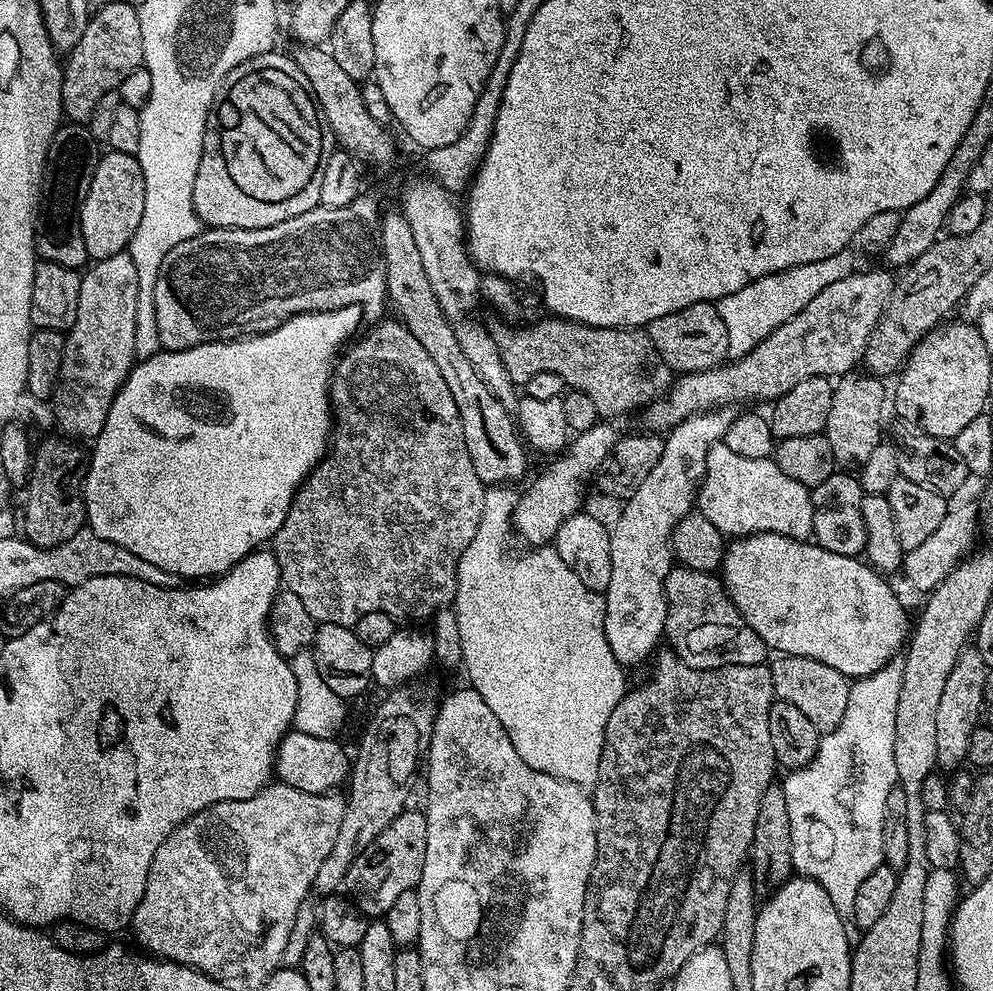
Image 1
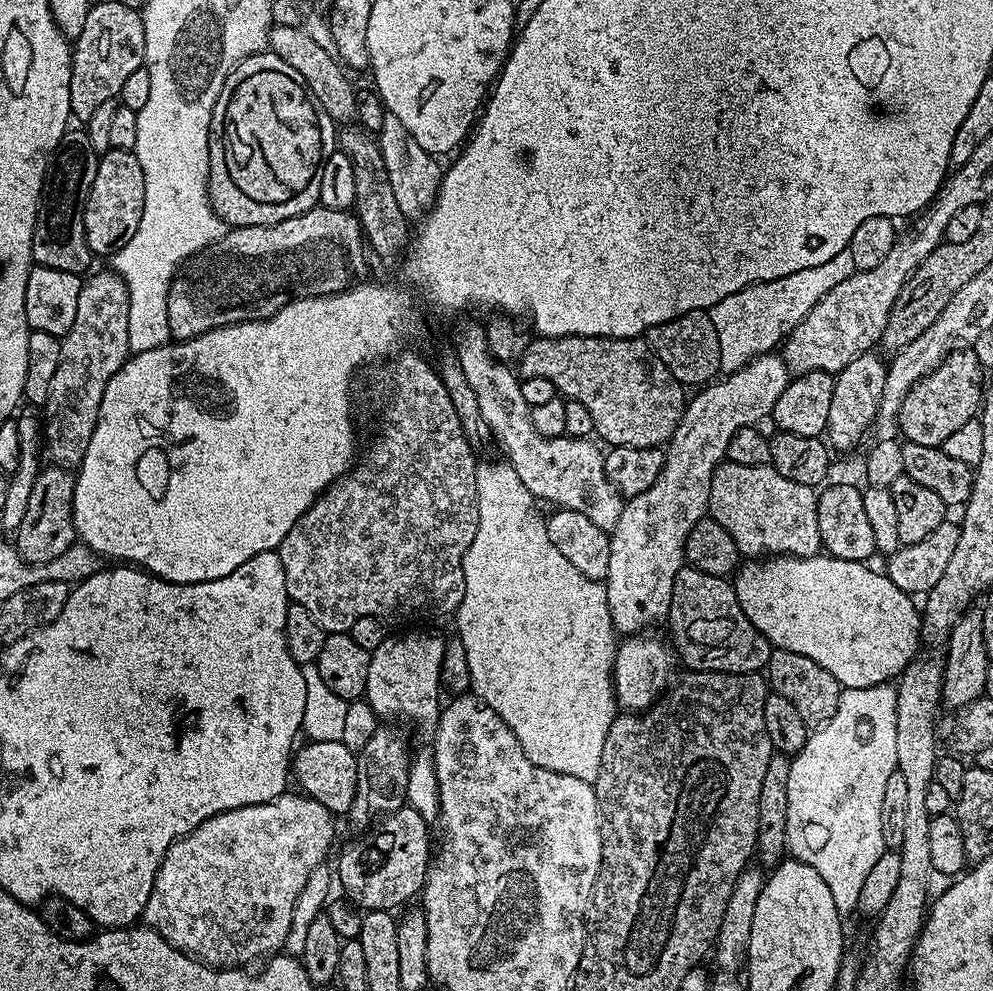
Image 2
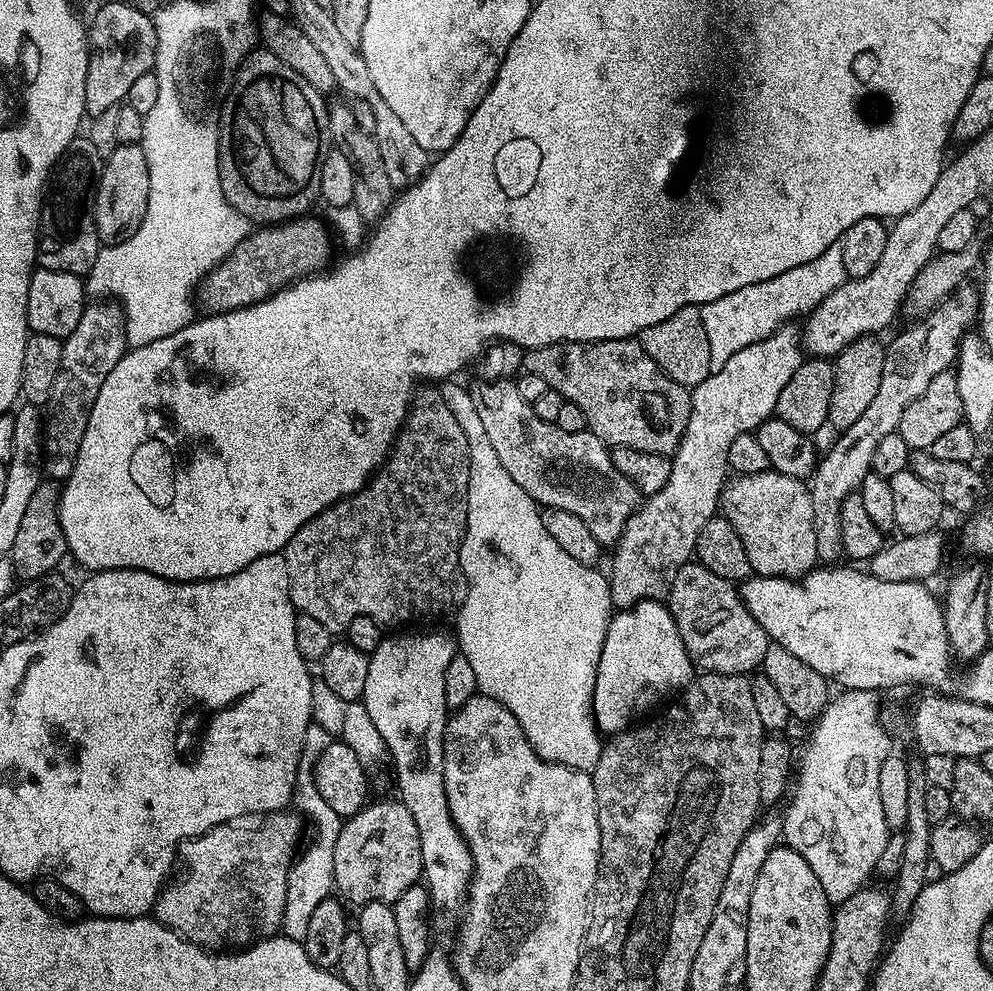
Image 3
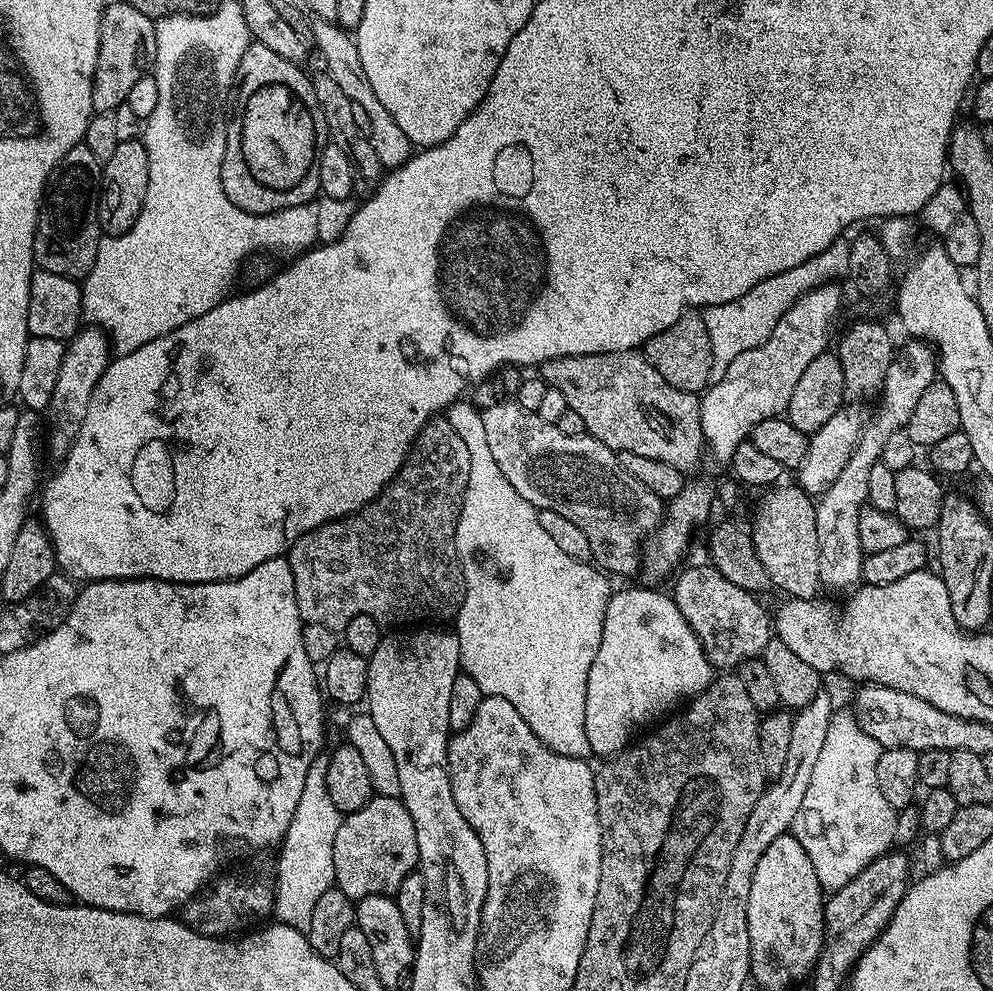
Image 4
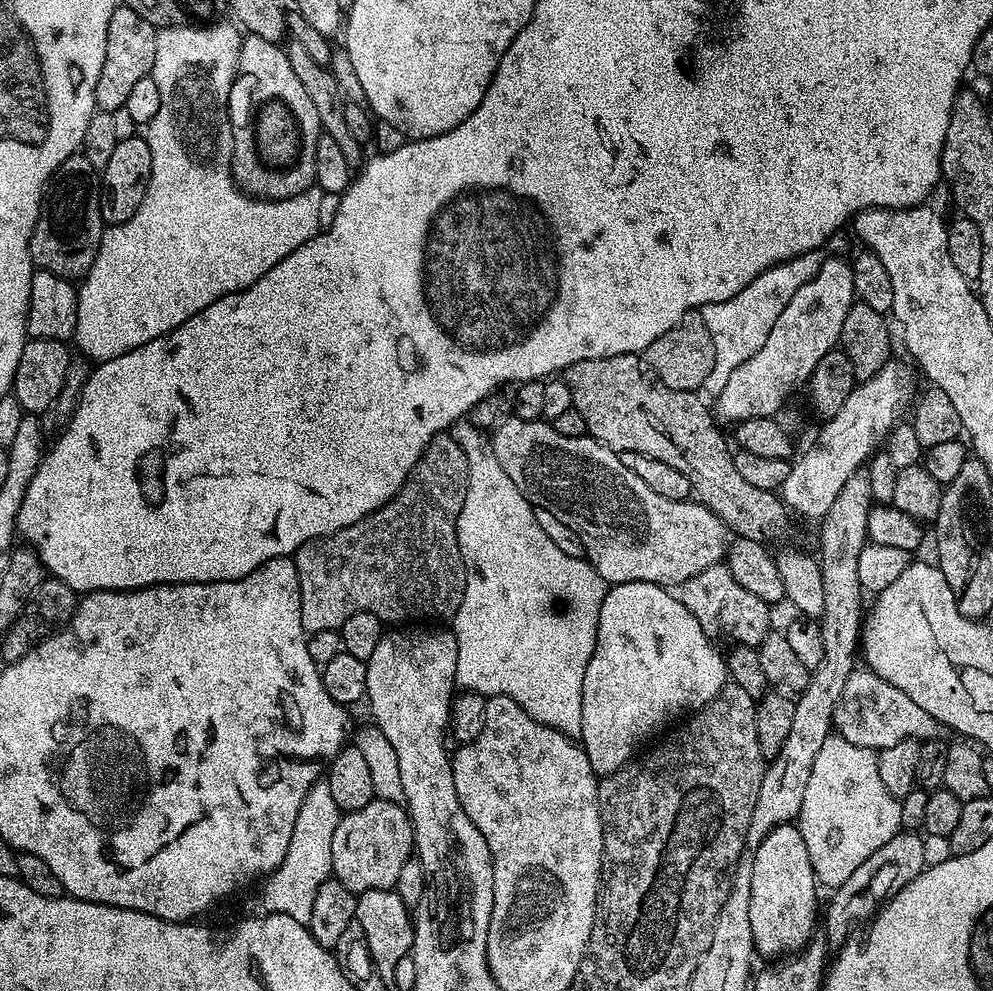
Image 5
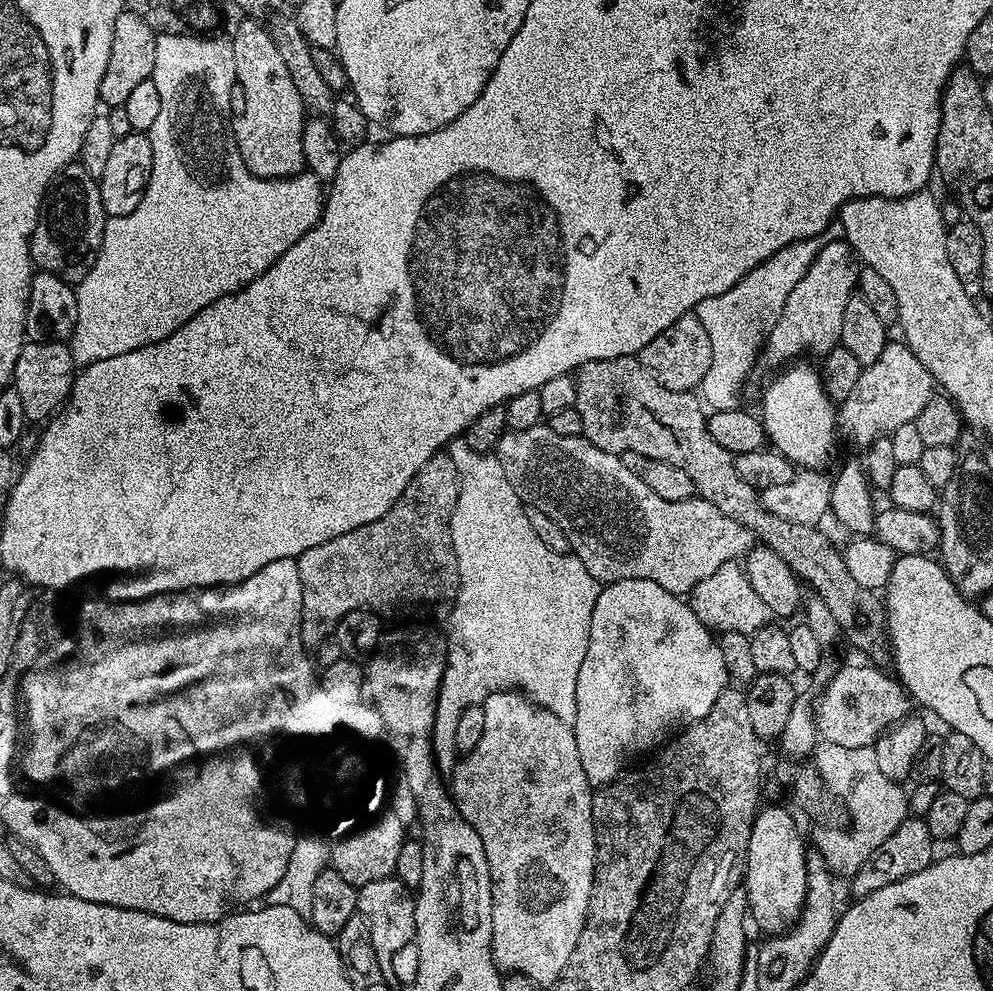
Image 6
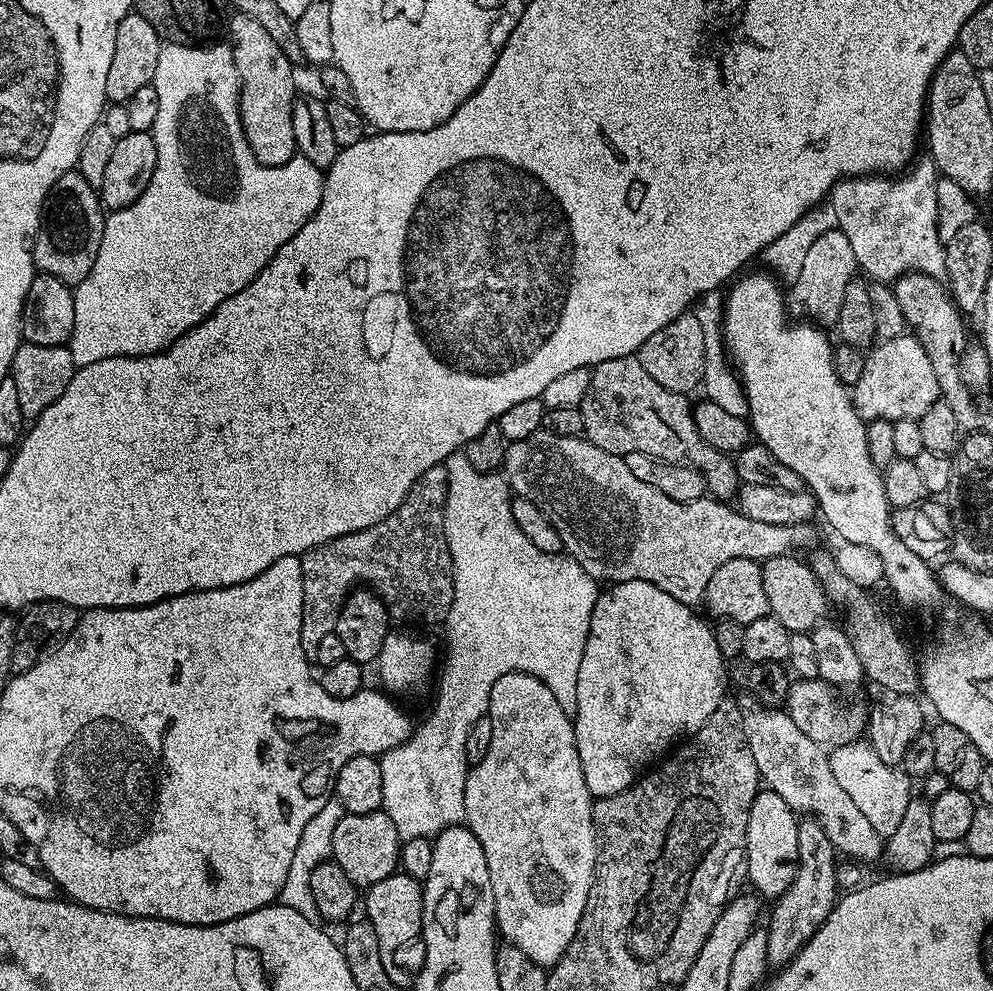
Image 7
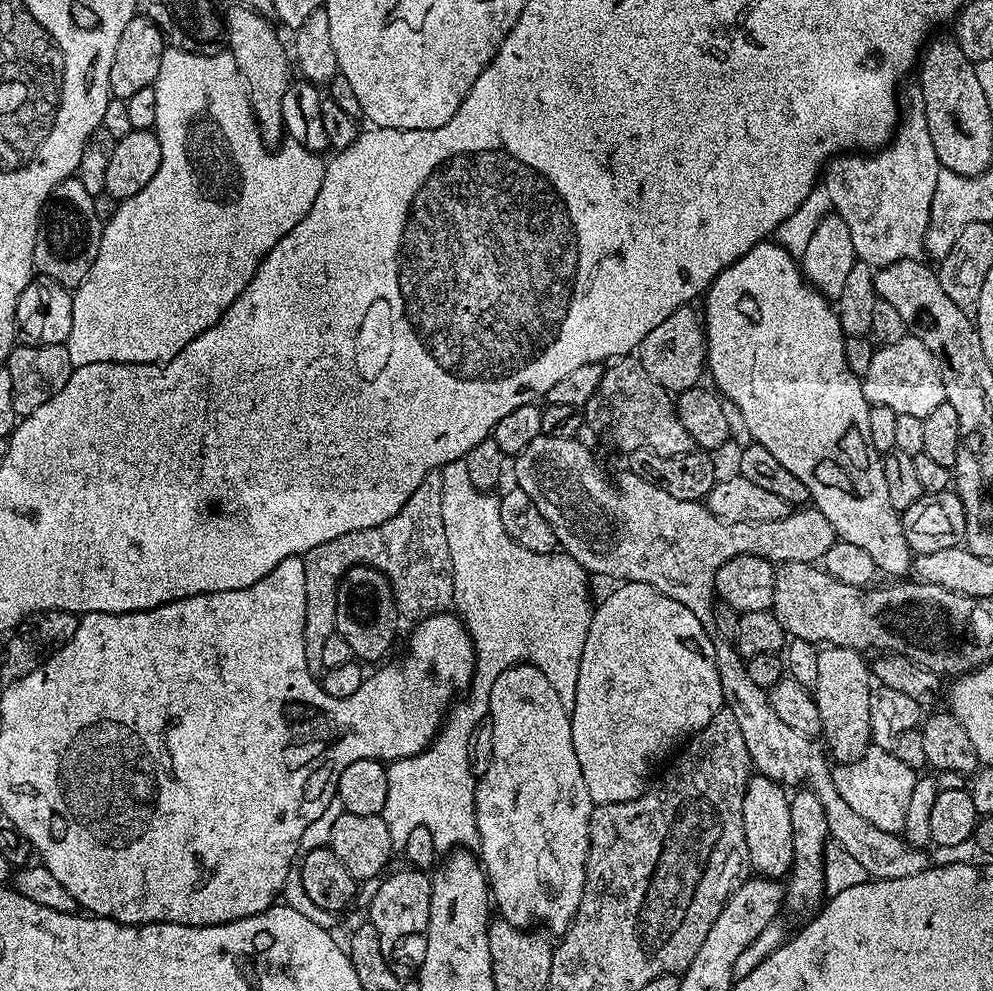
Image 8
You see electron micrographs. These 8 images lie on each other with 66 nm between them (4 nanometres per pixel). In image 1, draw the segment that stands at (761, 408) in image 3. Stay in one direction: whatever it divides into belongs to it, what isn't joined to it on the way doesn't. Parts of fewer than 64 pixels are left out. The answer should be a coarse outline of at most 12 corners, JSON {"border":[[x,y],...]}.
{"border":[[731,407],[663,437],[610,524],[604,633],[622,665],[657,651],[672,530],[693,511]]}

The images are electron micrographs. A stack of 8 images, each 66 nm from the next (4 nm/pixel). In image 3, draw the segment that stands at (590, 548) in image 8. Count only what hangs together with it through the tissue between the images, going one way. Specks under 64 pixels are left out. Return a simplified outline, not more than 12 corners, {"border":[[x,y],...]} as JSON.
{"border":[[475,389],[506,474],[615,546],[642,493],[593,432]]}

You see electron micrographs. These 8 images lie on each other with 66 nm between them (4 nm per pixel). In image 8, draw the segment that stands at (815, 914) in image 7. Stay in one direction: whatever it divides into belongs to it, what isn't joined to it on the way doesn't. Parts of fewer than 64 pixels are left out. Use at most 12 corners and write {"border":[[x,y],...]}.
{"border":[[807,788],[789,799],[794,858],[785,909],[825,895],[829,820]]}

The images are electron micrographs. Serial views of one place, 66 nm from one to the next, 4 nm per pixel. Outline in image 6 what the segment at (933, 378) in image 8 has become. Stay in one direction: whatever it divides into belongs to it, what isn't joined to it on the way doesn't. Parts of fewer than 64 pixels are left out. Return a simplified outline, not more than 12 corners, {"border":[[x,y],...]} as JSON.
{"border":[[900,340],[865,365],[838,404],[860,450],[913,423],[934,395]]}

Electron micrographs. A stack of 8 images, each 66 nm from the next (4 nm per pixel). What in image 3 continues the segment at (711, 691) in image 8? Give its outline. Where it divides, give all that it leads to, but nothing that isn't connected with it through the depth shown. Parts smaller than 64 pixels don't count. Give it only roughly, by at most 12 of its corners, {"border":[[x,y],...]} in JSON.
{"border":[[667,603],[608,623],[592,713],[631,728],[694,679]]}

